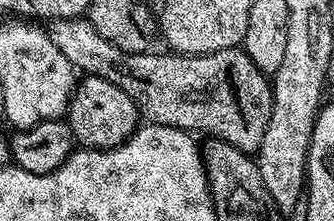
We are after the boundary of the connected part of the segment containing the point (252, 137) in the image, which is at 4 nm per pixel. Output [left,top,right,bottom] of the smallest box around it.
[49,17,272,154]

